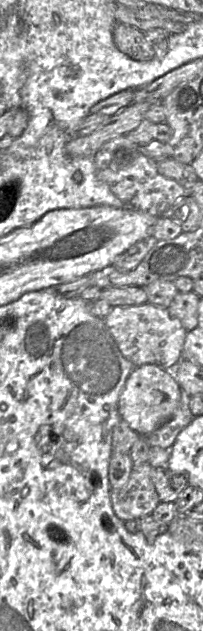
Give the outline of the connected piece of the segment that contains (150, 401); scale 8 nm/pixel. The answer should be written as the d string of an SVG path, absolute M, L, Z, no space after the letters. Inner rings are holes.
M152 364L137 366L130 373L119 396L120 418L140 436L148 435L172 417L179 405L181 394L181 387L171 370Z

